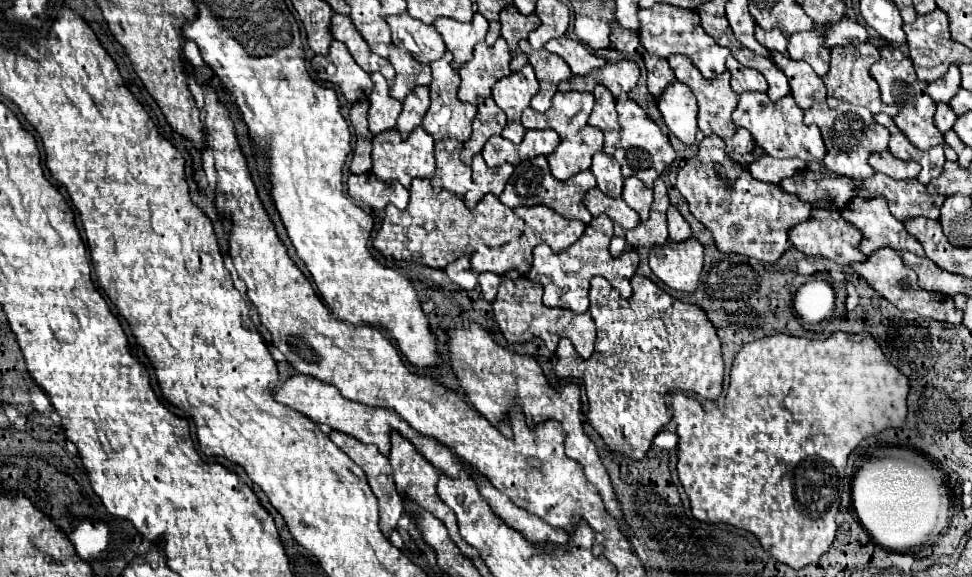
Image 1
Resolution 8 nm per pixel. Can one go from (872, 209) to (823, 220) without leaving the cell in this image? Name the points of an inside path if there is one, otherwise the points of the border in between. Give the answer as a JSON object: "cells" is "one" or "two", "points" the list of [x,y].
{"cells":"two","points":[[840,211],[843,218],[846,218],[853,226],[857,227],[857,230],[862,232],[859,248],[868,257]]}

